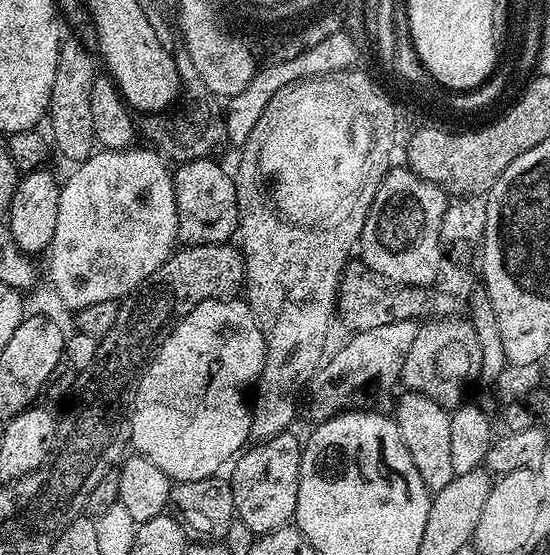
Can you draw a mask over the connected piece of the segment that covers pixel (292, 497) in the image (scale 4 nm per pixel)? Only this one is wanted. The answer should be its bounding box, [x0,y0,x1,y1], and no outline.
[229,432,303,535]

